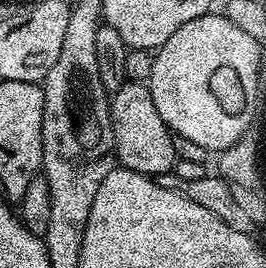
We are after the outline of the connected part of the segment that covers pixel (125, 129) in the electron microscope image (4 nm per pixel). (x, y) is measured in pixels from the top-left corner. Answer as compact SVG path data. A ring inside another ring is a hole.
M128 80L119 90L111 93L110 107L119 167L129 168L138 174L153 178L172 172L178 159L172 141L174 133L166 126L162 114L158 114L151 87L138 80Z

